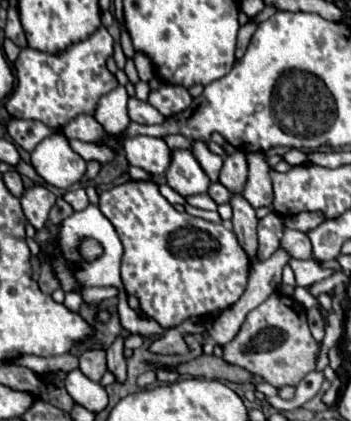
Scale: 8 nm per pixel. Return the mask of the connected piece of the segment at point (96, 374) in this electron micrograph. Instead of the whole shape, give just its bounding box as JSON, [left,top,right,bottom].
[79,350,107,382]

